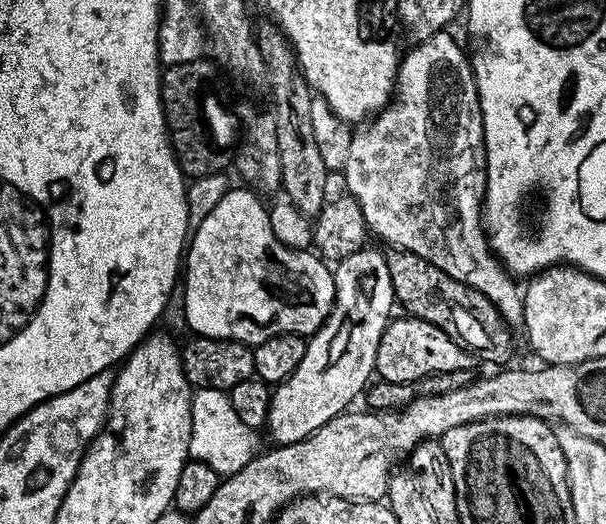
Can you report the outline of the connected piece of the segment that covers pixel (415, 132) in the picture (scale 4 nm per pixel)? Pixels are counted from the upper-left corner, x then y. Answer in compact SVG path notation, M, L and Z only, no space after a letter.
M449 31L437 33L414 44L413 50L402 56L389 104L353 133L351 155L347 155L343 170L345 185L349 188L346 190L348 196L359 203L374 238L382 237L386 246L414 253L447 271L447 275L475 287L475 291L495 303L510 327L521 327L525 324L522 286L513 282L516 280L493 252L483 228L485 132L473 62L470 54L453 42L451 34Z

